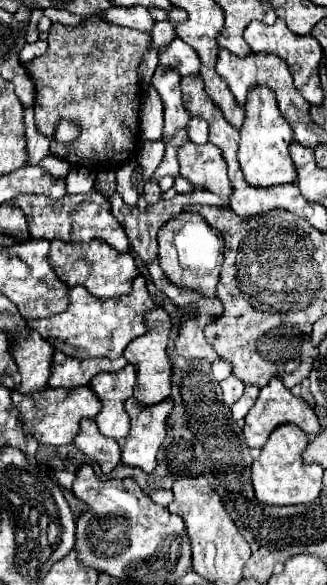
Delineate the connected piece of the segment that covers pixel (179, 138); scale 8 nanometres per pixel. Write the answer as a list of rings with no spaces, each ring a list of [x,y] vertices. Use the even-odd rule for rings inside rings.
[[[178,130],[176,138],[166,146],[166,154],[164,154],[164,158],[162,158],[160,166],[158,166],[158,170],[154,172],[156,180],[160,180],[162,176],[174,176],[174,178],[178,176],[178,148],[180,148],[182,144],[186,144],[186,142],[188,142],[186,130]]]

